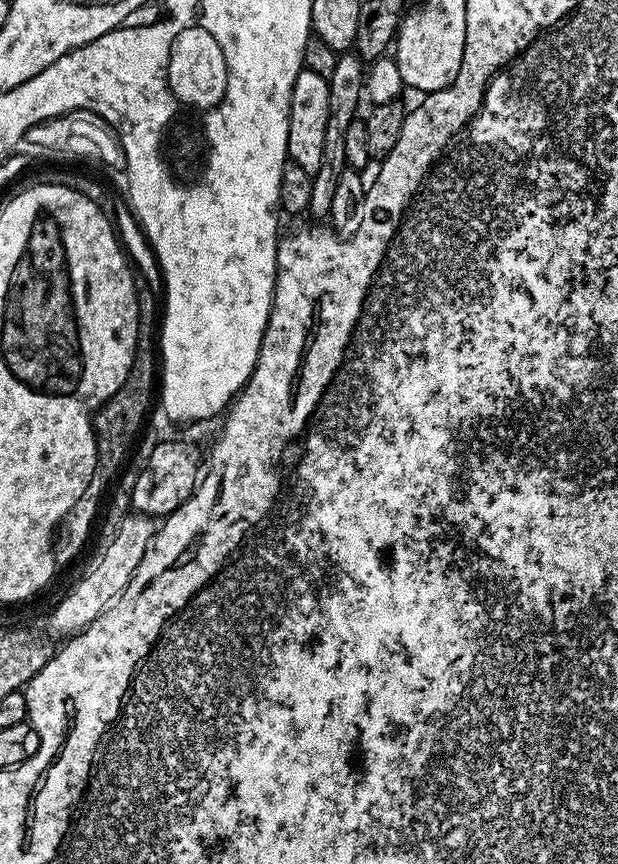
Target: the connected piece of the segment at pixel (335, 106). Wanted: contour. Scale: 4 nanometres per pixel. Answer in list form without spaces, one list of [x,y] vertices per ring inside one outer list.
[[[349,50],[337,55],[334,62],[334,74],[328,79],[330,90],[330,118],[326,118],[326,138],[322,138],[322,166],[312,177],[312,189],[310,190],[310,206],[307,210],[313,221],[324,222],[330,217],[330,202],[334,202],[334,190],[338,187],[338,178],[342,178],[346,167],[346,130],[350,130],[352,121],[357,119],[360,108],[360,100],[365,99],[364,78],[366,75],[365,61]]]

